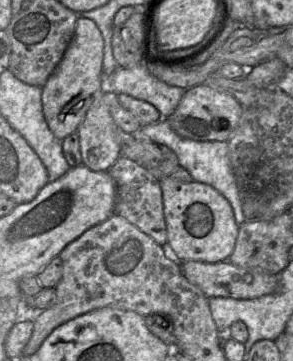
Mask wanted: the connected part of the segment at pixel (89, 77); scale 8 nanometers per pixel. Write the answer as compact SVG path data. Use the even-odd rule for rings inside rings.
M78 18L75 34L61 61L42 87L42 107L45 121L59 140L76 133L84 120L96 92L106 88L102 72L104 40L96 23L89 18Z

